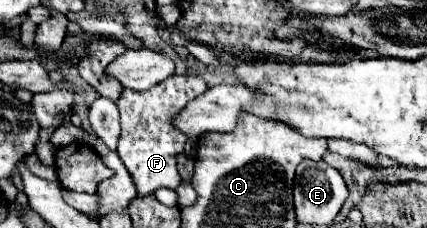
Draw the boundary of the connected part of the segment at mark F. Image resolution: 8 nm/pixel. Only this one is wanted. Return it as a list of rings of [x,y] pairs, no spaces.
[[[173,75],[163,83],[155,85],[147,91],[131,91],[123,89],[121,99],[117,101],[121,113],[121,137],[117,155],[125,163],[135,187],[137,197],[149,197],[159,187],[175,189],[181,183],[177,173],[177,155],[183,153],[185,135],[171,125],[171,117],[177,115],[191,99],[201,95],[207,89],[207,83],[197,77],[179,77]]]

